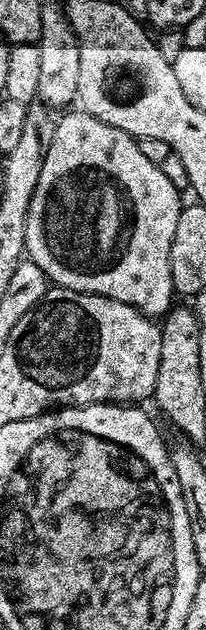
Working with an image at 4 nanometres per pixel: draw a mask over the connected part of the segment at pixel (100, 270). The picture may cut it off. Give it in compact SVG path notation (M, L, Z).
M83 109L69 110L56 120L54 141L50 141L50 153L46 153L46 165L42 165L42 173L38 173L38 189L34 189L34 197L30 201L30 209L26 217L26 237L24 238L27 258L35 261L38 269L42 269L42 273L46 273L49 280L57 287L110 297L114 301L122 301L126 305L138 308L143 315L163 317L168 314L174 303L172 278L170 277L170 245L174 241L174 228L178 226L182 206L180 195L182 195L181 188L170 185L169 179L147 159L142 149L138 149L136 140L132 136L127 135L122 129L114 129L98 121L98 117L89 115Z

